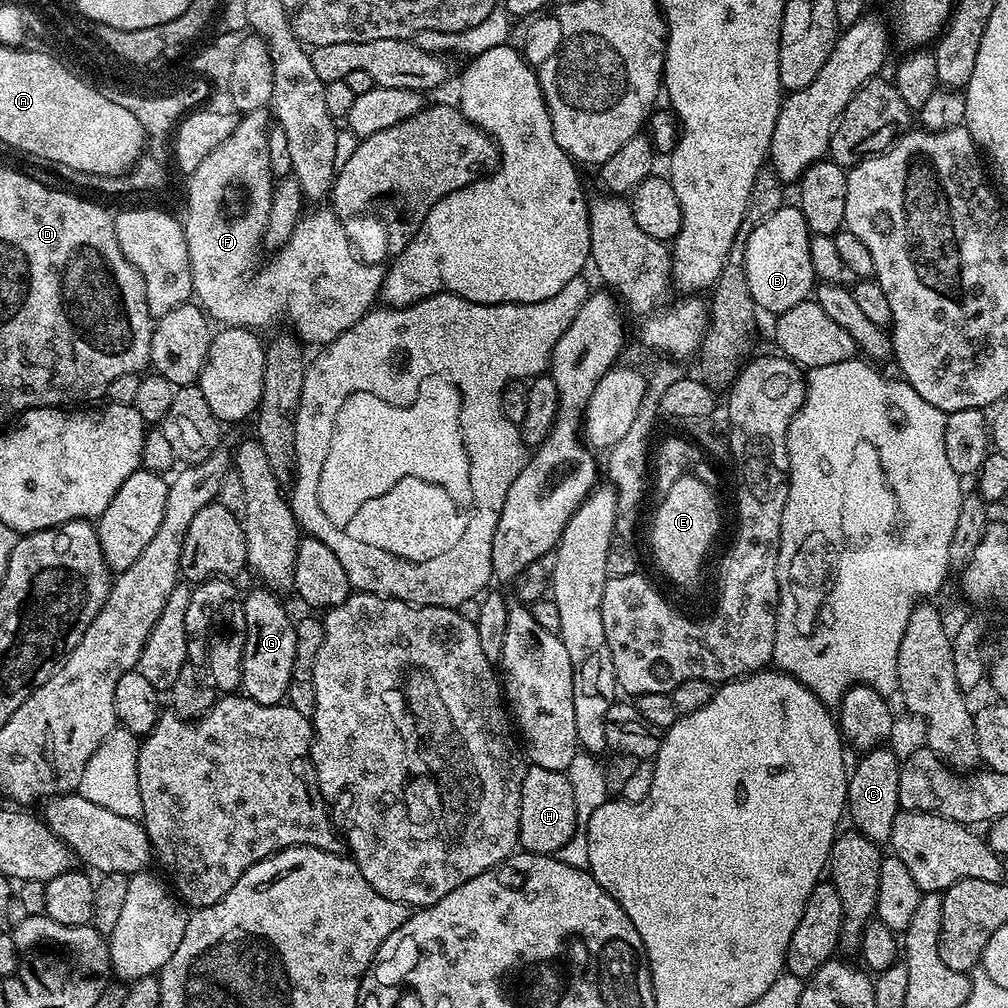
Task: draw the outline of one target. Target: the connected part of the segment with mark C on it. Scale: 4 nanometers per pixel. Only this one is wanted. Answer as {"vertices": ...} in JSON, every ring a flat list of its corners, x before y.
{"vertices":[[888,746,871,748,859,757,860,761,851,765,848,774,847,819,852,819,851,827,860,832,870,842,881,846,887,845,892,839,894,818,901,812,898,802,898,774,900,760,888,749]]}

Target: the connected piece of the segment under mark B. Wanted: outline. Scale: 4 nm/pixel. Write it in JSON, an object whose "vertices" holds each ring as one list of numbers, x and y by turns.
{"vertices":[[796,206,774,210,774,214,750,234,750,242,744,247,744,265,746,282,750,282,750,294,757,309,783,310,798,306,813,295,817,277,811,268,811,240,806,218]]}

